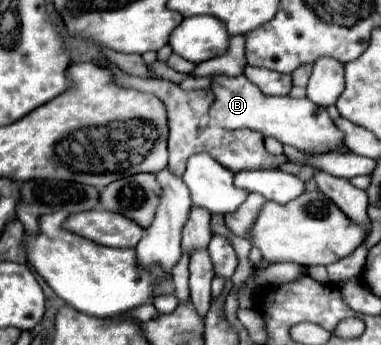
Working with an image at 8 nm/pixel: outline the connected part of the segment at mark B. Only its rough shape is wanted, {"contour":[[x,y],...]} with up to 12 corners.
{"contour":[[215,76],[211,126],[249,128],[305,154],[345,134],[307,98]]}

